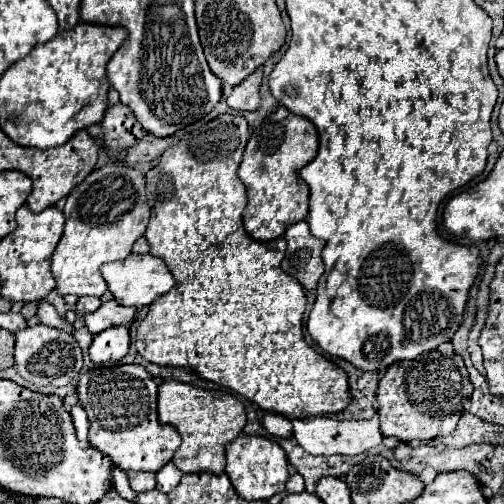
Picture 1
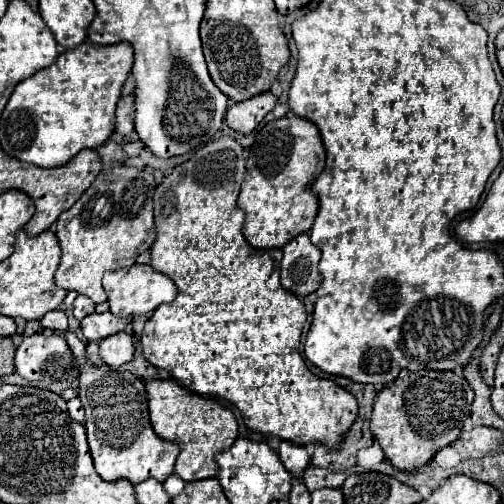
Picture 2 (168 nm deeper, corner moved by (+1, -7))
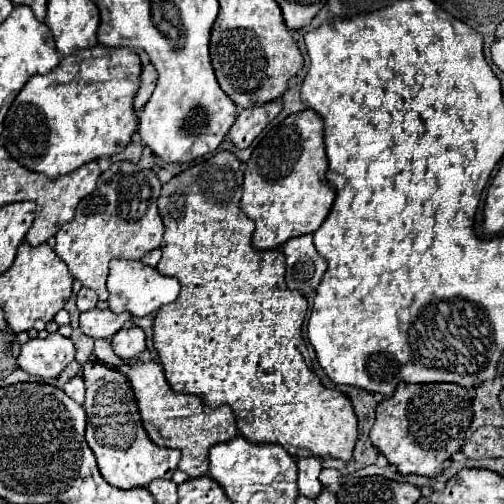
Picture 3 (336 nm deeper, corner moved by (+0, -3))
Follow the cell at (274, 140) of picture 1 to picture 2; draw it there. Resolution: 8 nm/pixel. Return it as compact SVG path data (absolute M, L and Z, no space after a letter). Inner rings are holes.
M297 115L265 123L255 135L247 173L237 205L245 211L243 235L257 249L283 247L299 233L307 233L317 215L317 197L309 191L311 181L325 165L325 147L319 129Z

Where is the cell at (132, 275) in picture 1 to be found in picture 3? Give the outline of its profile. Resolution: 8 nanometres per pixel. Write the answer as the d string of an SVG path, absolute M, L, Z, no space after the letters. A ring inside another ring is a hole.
M114 259L110 263L110 275L108 275L108 305L114 313L122 313L122 311L130 311L136 317L146 317L154 311L158 311L160 307L176 301L178 293L180 293L180 283L172 277L160 275L154 267L144 265L142 261L122 261L122 259Z

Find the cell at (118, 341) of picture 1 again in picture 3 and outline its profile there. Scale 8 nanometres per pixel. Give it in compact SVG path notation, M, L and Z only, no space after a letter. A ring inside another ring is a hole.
M124 327L112 337L112 349L120 359L130 361L146 349L146 335L140 327Z

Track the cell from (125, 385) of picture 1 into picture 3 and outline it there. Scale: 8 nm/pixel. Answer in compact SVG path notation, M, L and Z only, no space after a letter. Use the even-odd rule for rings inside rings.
M98 361L86 363L82 377L86 381L86 443L96 455L102 477L118 489L148 487L148 483L156 479L172 479L172 473L180 461L180 451L158 447L148 439L126 377Z

